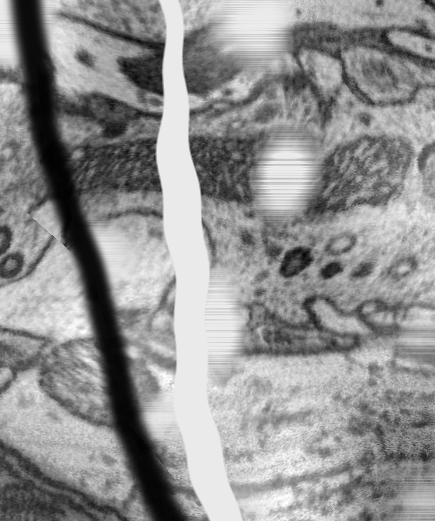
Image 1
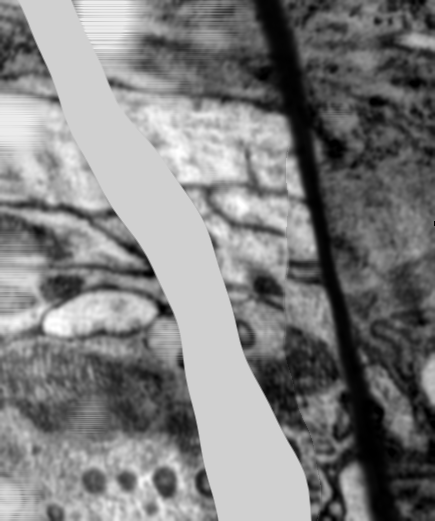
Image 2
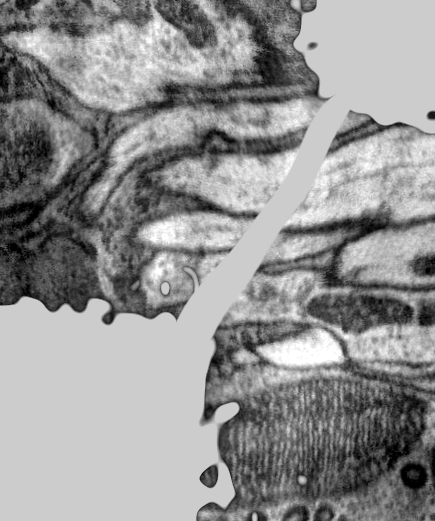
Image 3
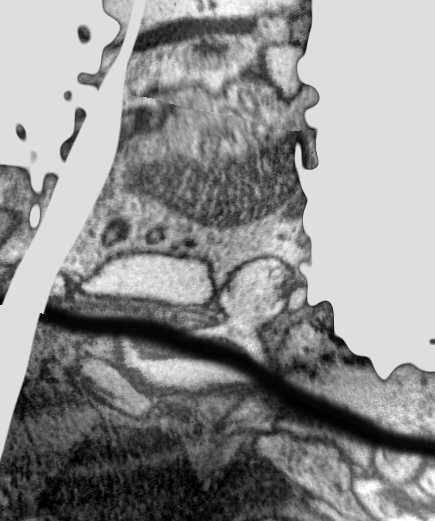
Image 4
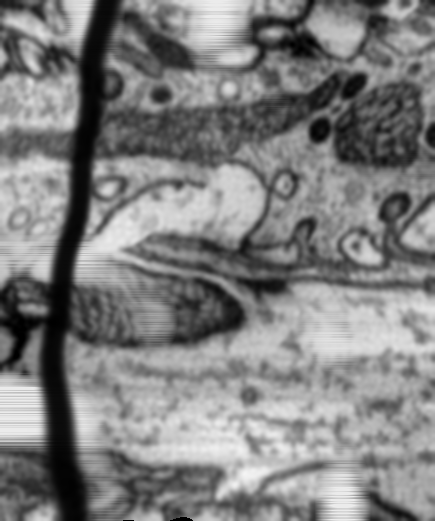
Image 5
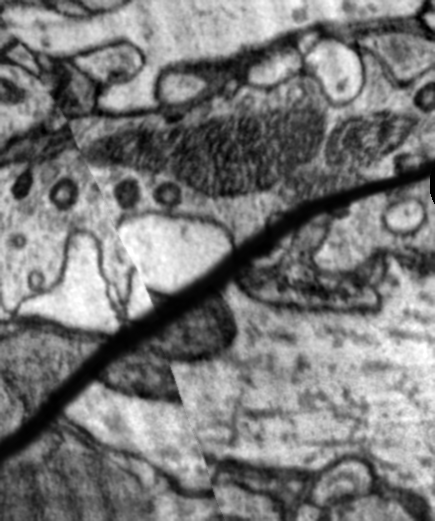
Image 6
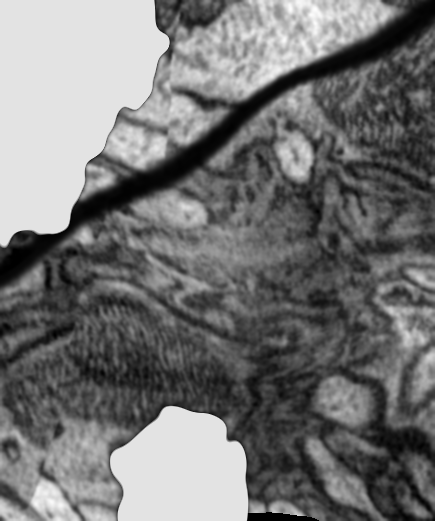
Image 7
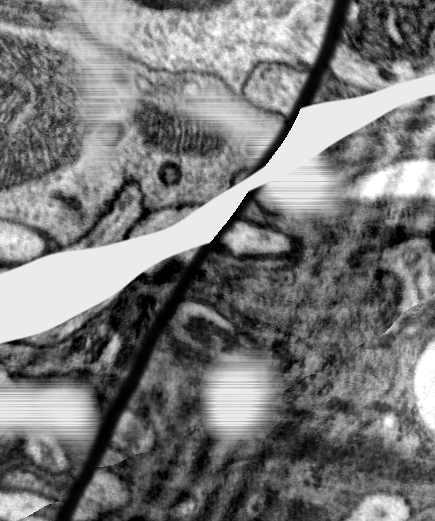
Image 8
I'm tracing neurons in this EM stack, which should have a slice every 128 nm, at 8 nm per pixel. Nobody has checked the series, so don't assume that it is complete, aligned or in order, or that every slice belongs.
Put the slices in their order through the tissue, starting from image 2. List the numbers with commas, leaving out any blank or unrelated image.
2, 3, 7, 8, 4, 6, 1, 5

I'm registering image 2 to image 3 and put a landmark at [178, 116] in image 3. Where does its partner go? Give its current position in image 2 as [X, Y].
[270, 87]

